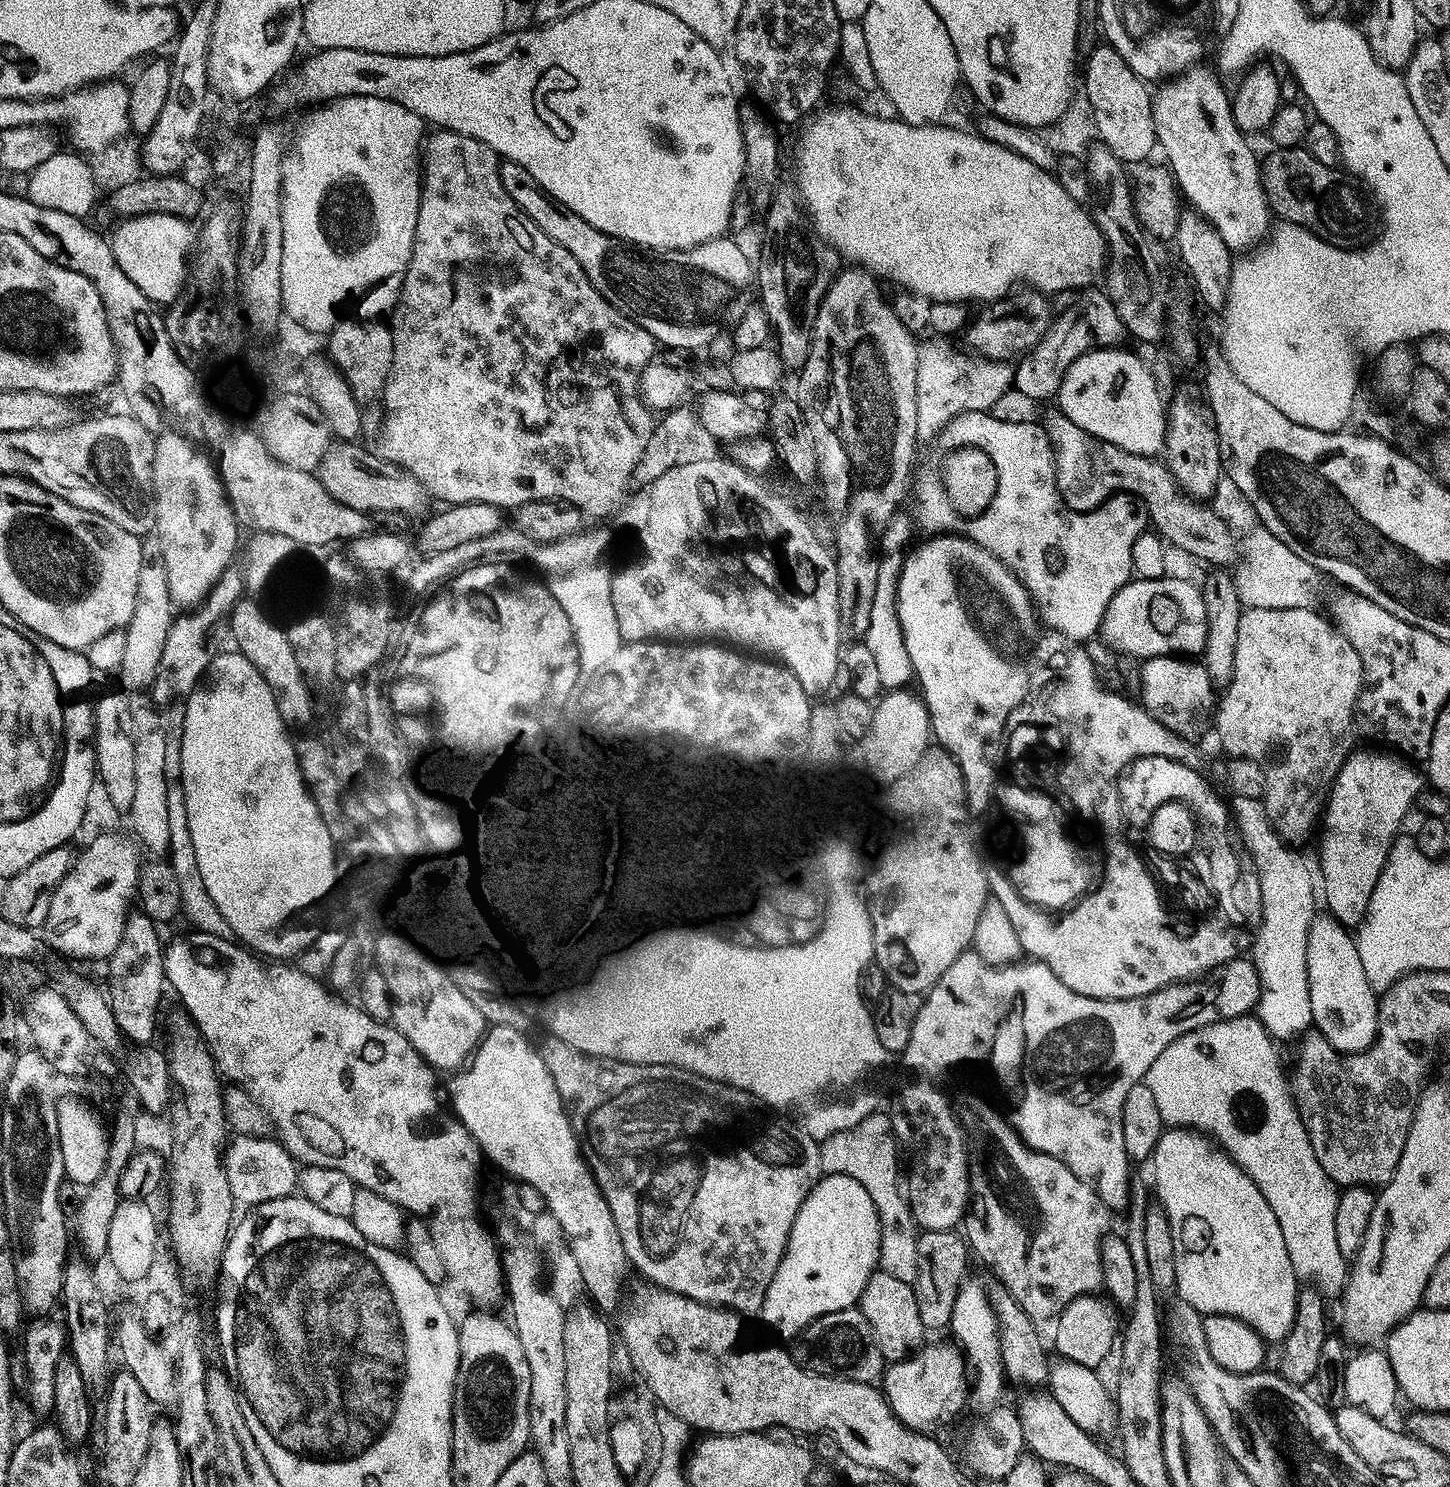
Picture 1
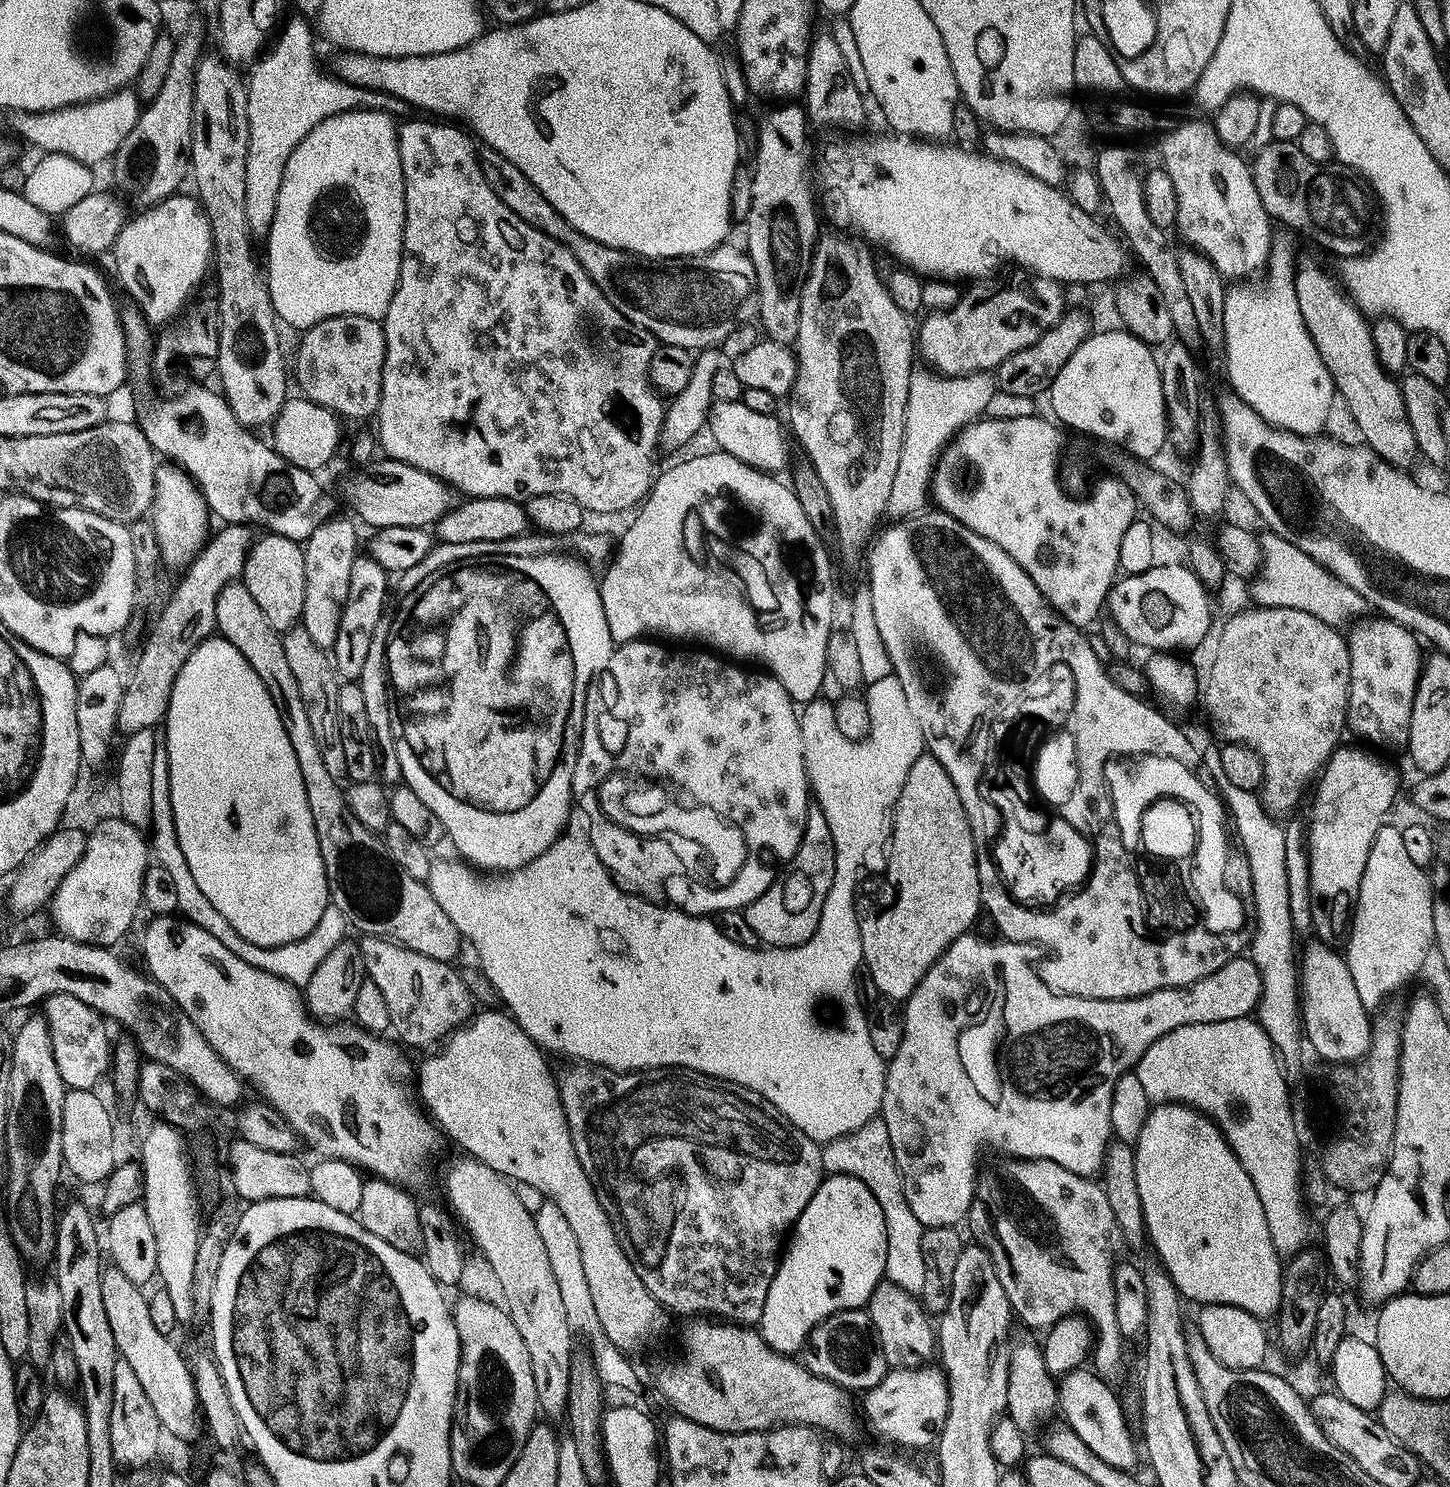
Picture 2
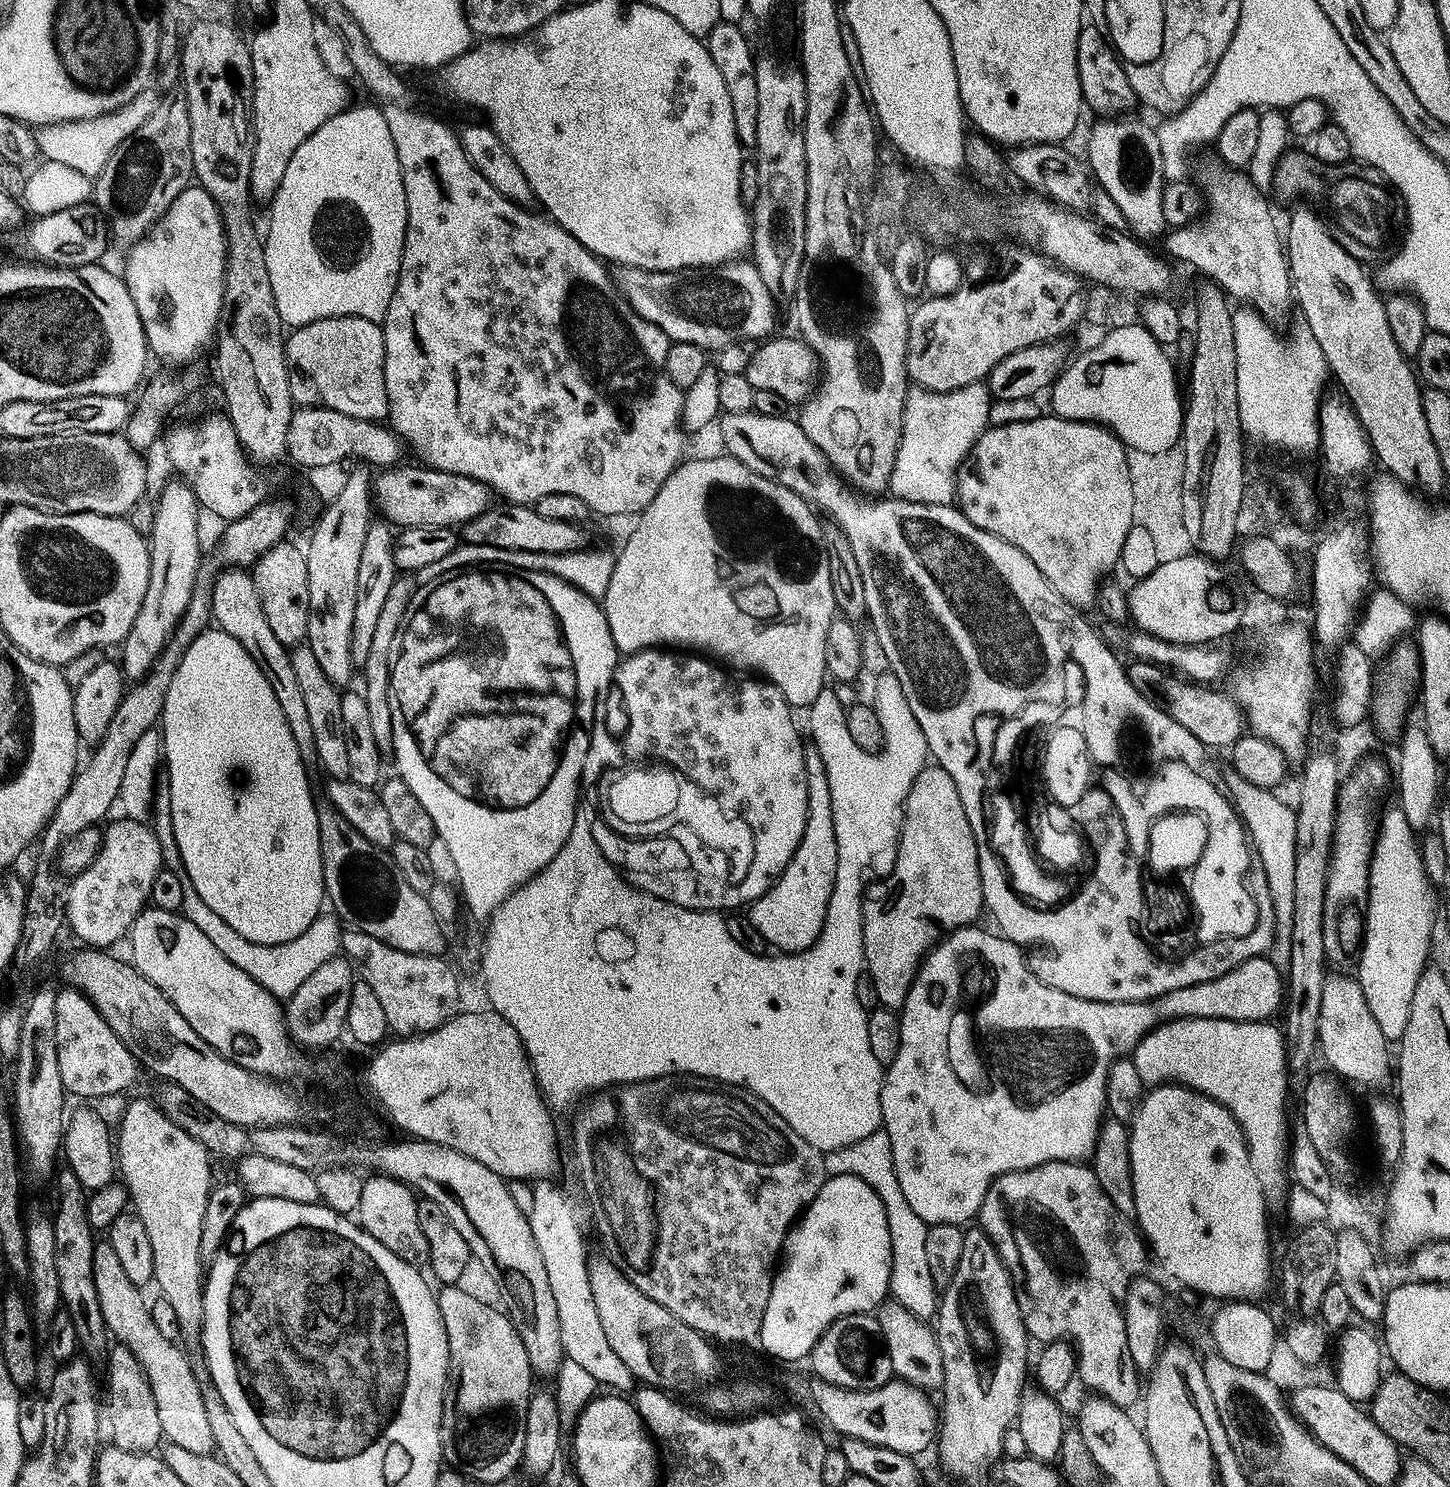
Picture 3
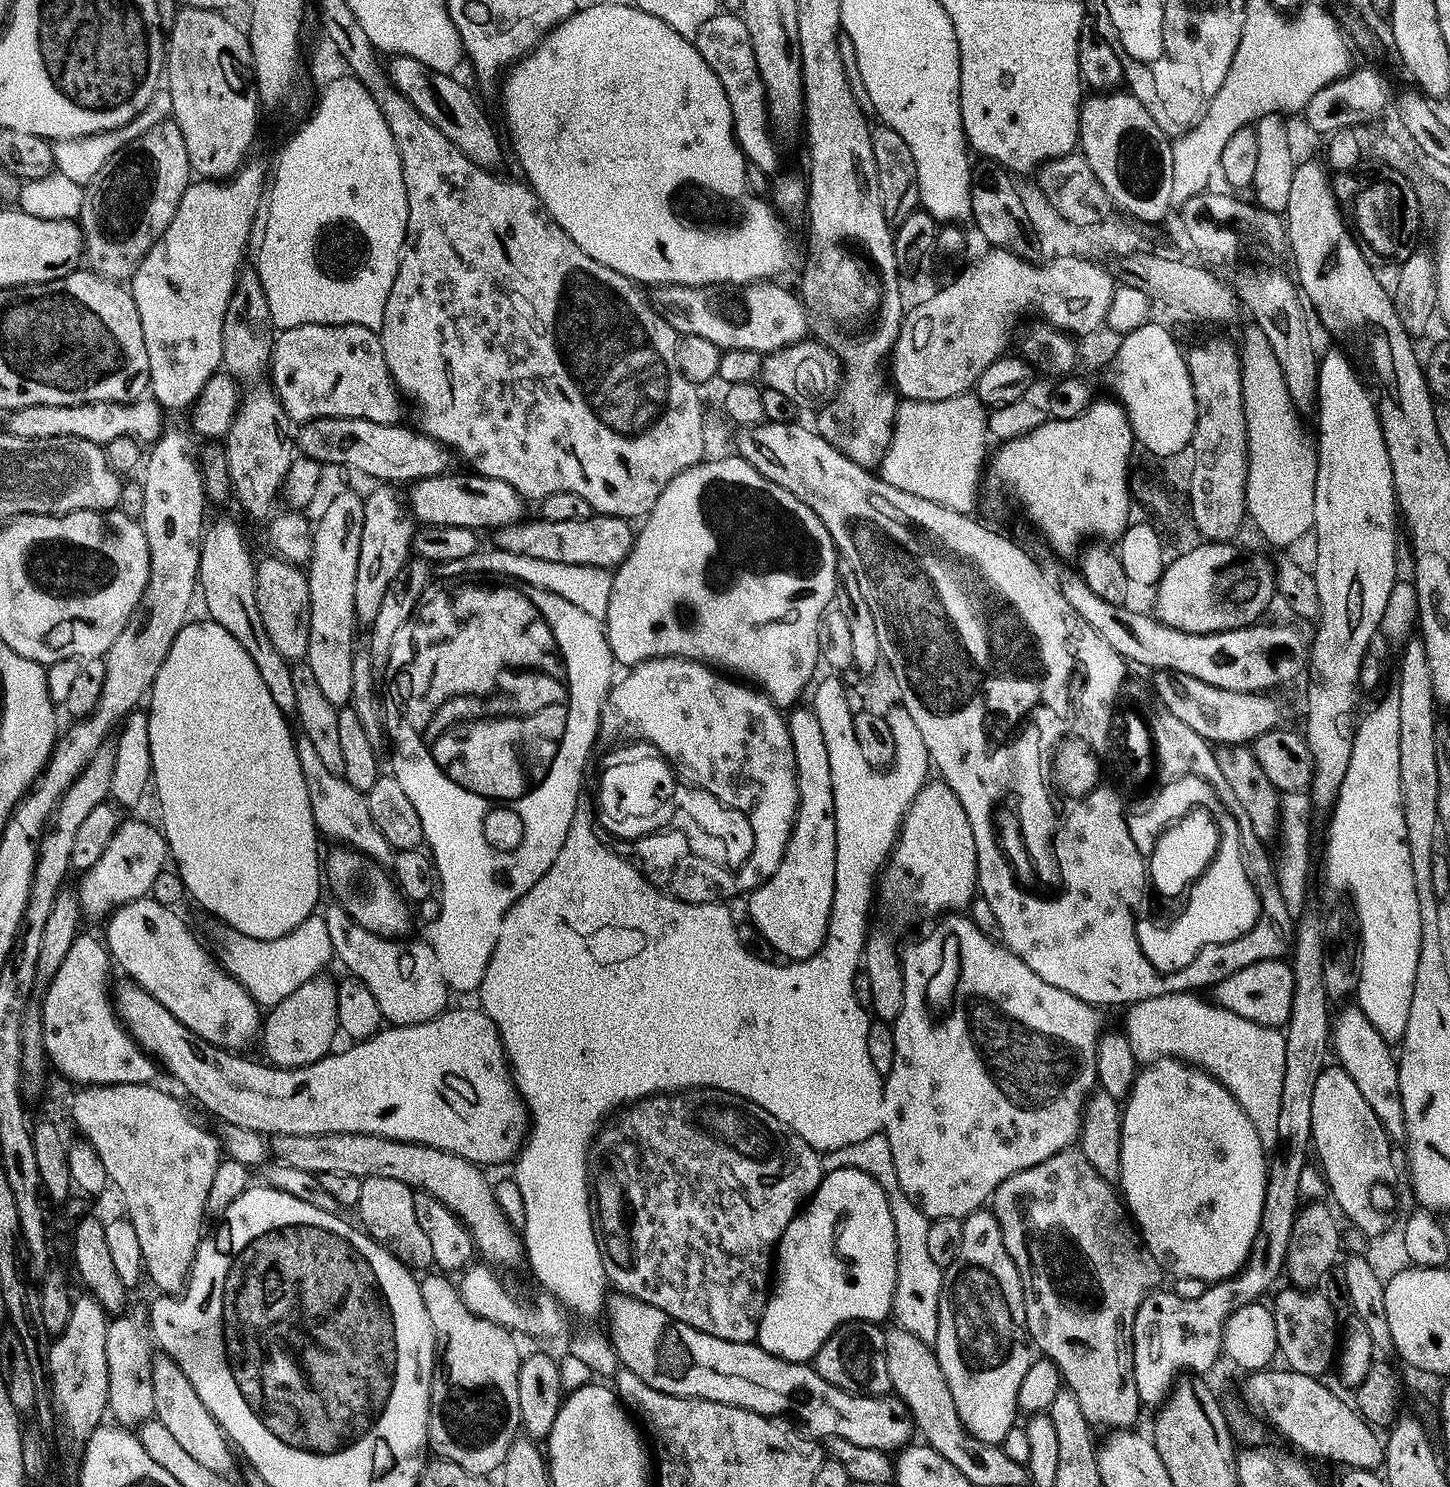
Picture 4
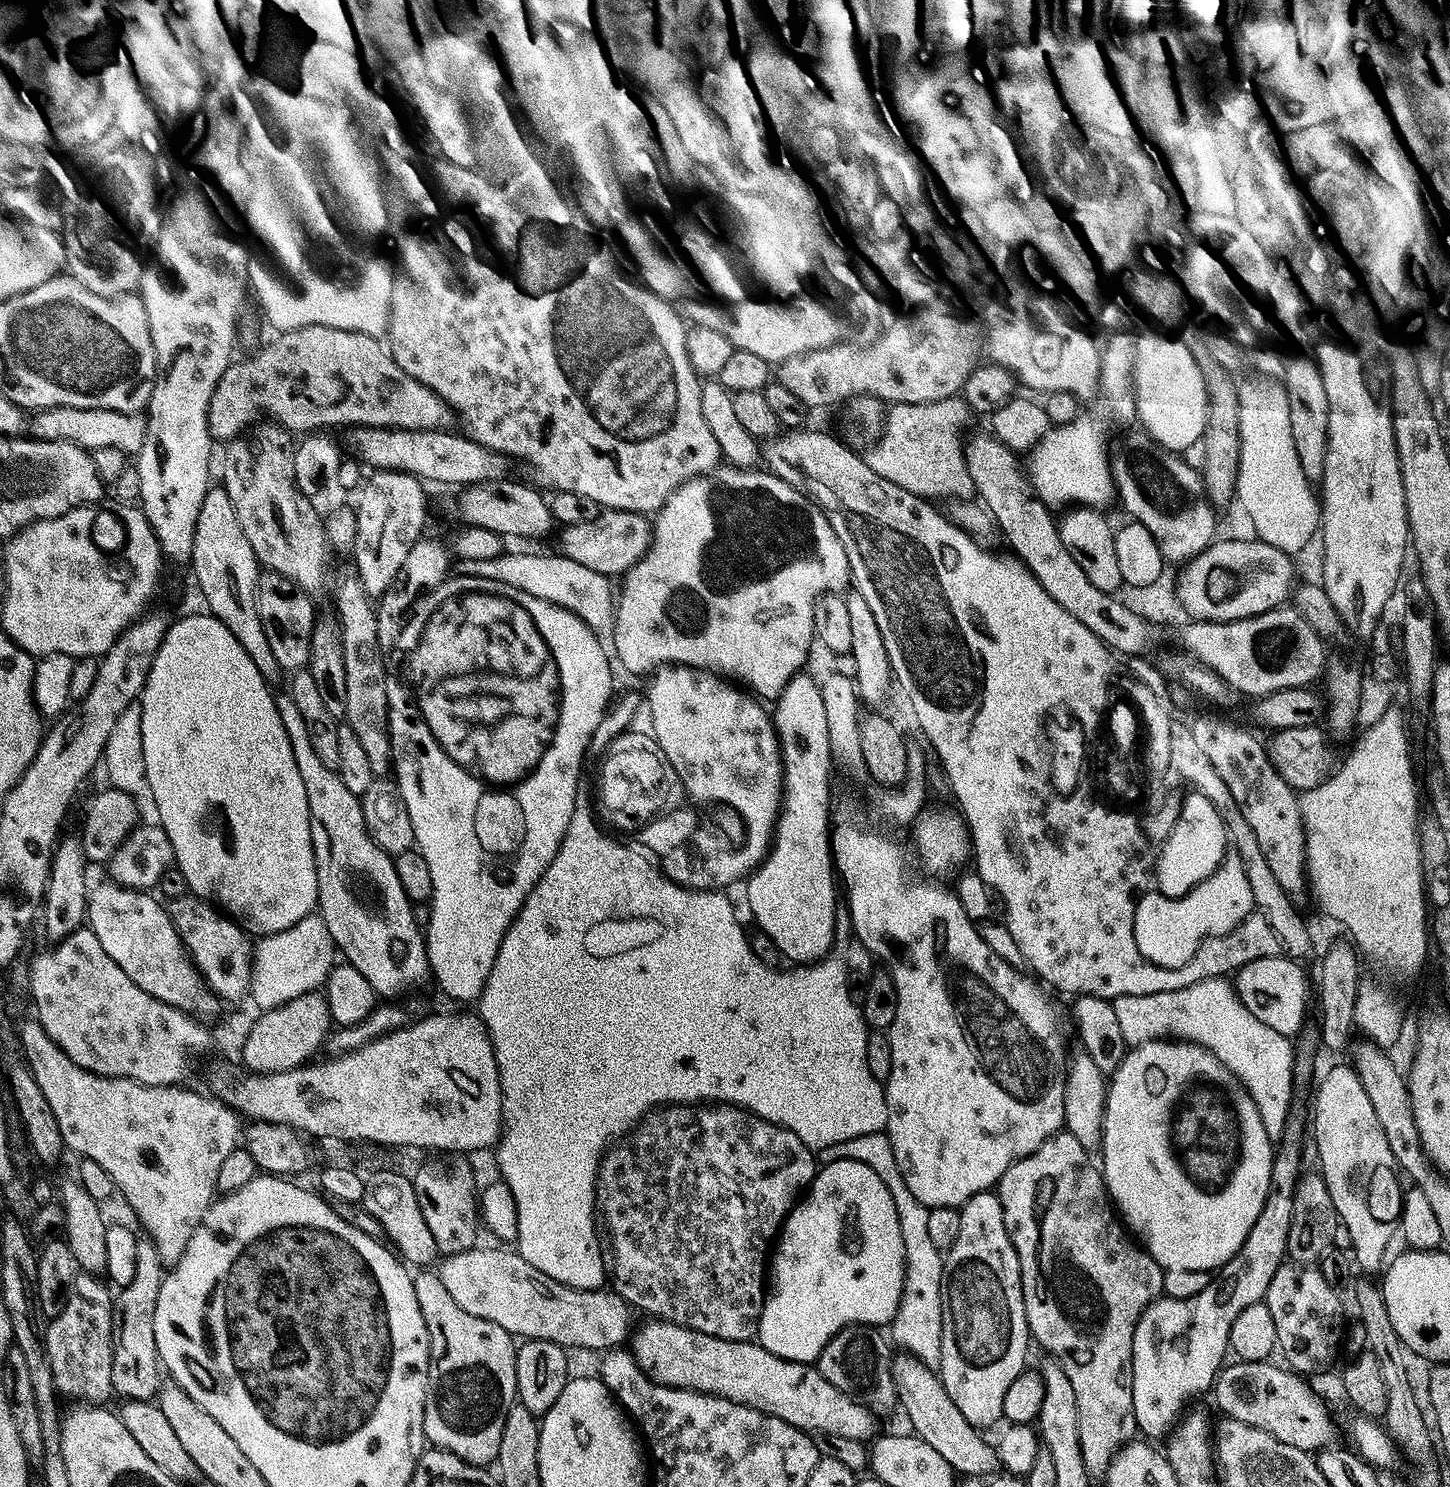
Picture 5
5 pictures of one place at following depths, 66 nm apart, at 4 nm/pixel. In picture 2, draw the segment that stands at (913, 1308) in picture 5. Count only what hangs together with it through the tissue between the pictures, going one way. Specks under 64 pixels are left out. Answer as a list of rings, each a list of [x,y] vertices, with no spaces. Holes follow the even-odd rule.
[[[878,1118],[849,1136],[831,1140],[829,1144],[823,1145],[822,1155],[825,1173],[858,1178],[872,1191],[874,1198],[878,1198],[888,1231],[885,1277],[902,1290],[913,1294],[923,1293],[926,1286],[926,1258],[922,1242],[926,1229],[922,1222],[918,1222],[918,1218],[914,1216],[906,1202],[904,1181],[900,1178],[890,1134],[886,1130],[884,1120]]]

